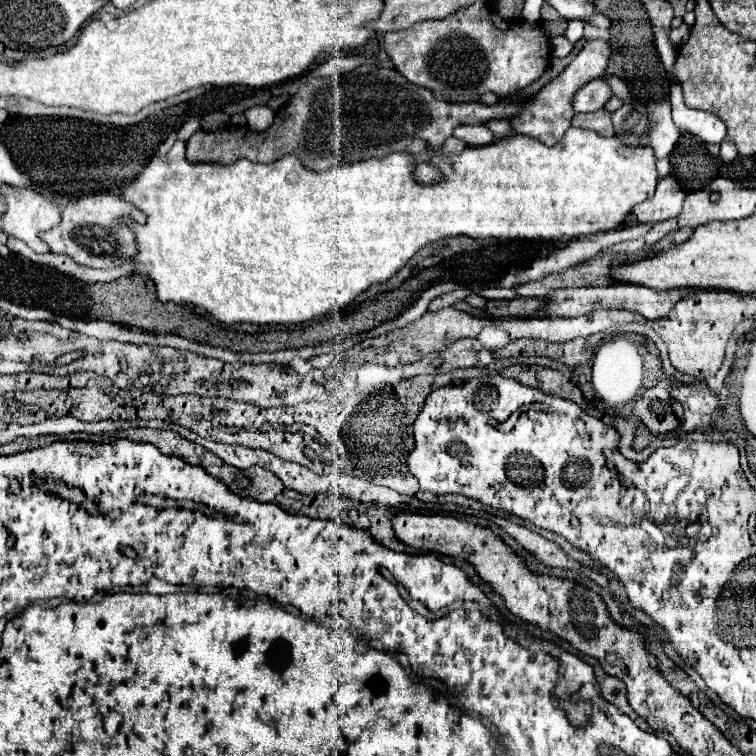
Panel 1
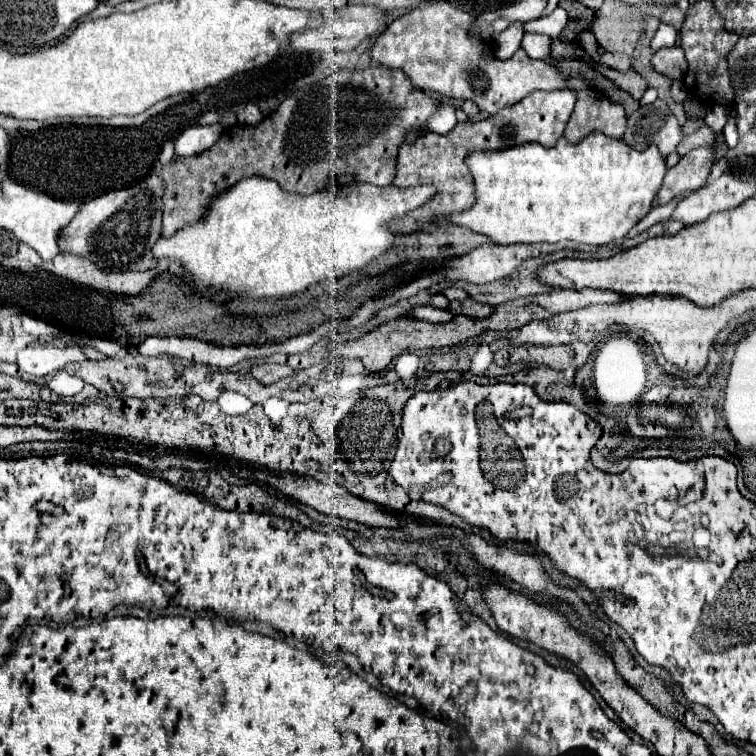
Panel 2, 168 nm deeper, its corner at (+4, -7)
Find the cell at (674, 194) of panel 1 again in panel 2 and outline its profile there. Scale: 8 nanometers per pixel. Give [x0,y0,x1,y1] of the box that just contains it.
[656,148,714,206]

